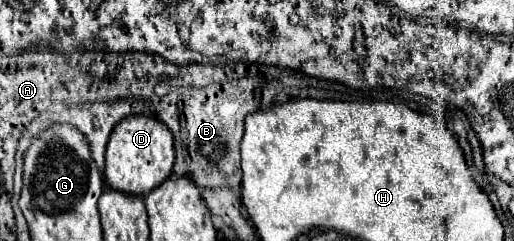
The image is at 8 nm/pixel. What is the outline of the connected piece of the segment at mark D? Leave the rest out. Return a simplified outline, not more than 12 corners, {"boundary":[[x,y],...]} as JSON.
{"boundary":[[135,114],[115,126],[105,184],[149,194],[171,176],[171,132]]}

